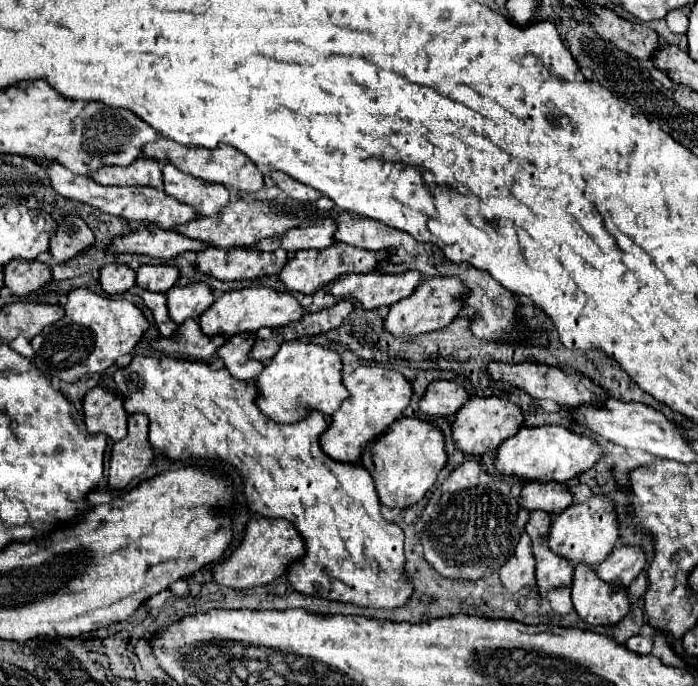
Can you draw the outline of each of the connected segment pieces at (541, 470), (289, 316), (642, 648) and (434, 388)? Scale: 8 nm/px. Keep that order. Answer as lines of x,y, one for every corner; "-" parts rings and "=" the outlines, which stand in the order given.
523,426
515,436
507,438
499,446
497,454
497,472
503,476
517,476
521,480
537,480
537,482
569,482
571,478
591,470
599,460
603,458
601,446
587,436
575,434
563,426
539,426
539,428
527,428
=
251,286
251,288
241,288
241,290
229,290
223,292
221,298
215,300
215,304
199,318
201,330
205,334
241,334
241,332
257,332
259,328
277,328
285,326
289,322
299,320
305,314
301,304
289,294
289,292
279,292
269,286
=
636,635
629,638
625,646
635,653
647,655
650,654
652,651
653,638
=
437,380
427,386
427,394
421,400
421,412
427,416
445,416
451,418
459,412
459,408
467,402
469,392
449,380

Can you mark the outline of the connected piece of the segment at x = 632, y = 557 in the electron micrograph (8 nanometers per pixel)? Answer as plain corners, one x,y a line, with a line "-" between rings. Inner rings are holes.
617,546
609,554
601,566
597,566
597,574
607,582
621,582
623,586
629,586
637,574
645,568
647,556
639,546

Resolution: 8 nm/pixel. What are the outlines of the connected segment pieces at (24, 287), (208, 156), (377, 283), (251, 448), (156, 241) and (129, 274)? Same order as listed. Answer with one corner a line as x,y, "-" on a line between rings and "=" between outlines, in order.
9,262
5,266
5,286
15,296
27,296
51,280
51,270
43,262
=
161,138
159,142
153,142
149,146
145,146
143,150
145,156
149,158
157,158
157,160
171,160
179,170
183,172
189,172
193,174
195,178
201,178
205,182
217,182
217,184
223,184
225,188
231,188
231,190
243,190
243,192
257,192
263,188
263,174
257,170
257,166
243,154
239,152
237,148
233,146
217,146
213,150
209,148
199,148
199,146
183,146
183,144
177,144
173,140
167,140
167,138
=
419,272
405,274
347,274
329,286
329,292
337,298
353,298
363,304
363,308
373,310
381,306
391,306
407,296
419,286
423,276
=
133,356
129,366
113,374
113,380
125,400
125,410
147,414
151,420
149,442
153,448
163,448
171,460
207,458
233,466
245,478
245,496
253,512
285,518
299,530
307,552
289,568
289,584
297,592
369,608
397,608
409,600
413,586
403,574
403,530
381,516
373,478
363,466
337,462
321,450
319,436
329,426
321,412
313,410
293,424
279,424
257,408
255,384
233,378
227,368
215,370
207,362
173,356
=
155,226
151,228
139,228
127,236
115,238
111,244
113,252
129,252
129,254
145,254
153,258
175,258
183,252
199,252
205,250
209,244
201,240
187,238
179,234
177,230
157,230
=
107,264
101,268
99,282
107,294
123,294
135,286
135,270
127,264

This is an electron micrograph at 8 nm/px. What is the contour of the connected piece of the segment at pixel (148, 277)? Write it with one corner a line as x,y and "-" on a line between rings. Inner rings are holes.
145,264
145,266
137,268
137,286
145,288
149,292
167,292
169,288
173,288
177,284
177,280
179,280
177,266

